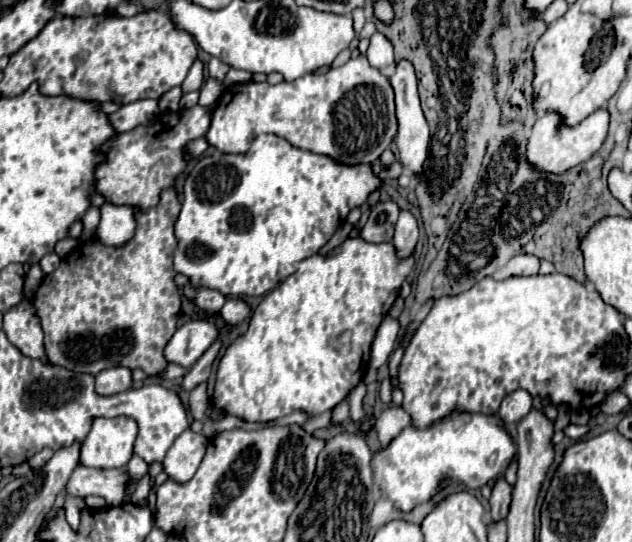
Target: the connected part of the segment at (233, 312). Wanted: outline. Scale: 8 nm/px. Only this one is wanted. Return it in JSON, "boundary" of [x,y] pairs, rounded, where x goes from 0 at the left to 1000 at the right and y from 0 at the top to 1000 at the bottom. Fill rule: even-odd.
{"boundary":[[[361,550],[354,568],[348,572],[348,583],[358,598],[380,598],[389,590],[396,568],[383,550]]]}

